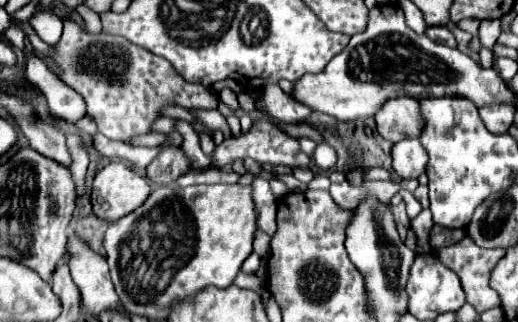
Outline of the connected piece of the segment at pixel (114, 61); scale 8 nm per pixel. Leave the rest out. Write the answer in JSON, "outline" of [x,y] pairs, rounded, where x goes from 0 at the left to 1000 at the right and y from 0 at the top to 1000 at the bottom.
{"outline":[[[124,59],[124,102],[108,134],[100,183],[124,220],[116,245],[166,307],[170,357],[189,382],[193,413],[212,432],[247,438],[255,419],[282,413],[320,320],[340,320],[355,339],[417,339],[421,326],[402,270],[355,252],[320,183],[266,152],[239,115],[170,109],[135,59]]]}

